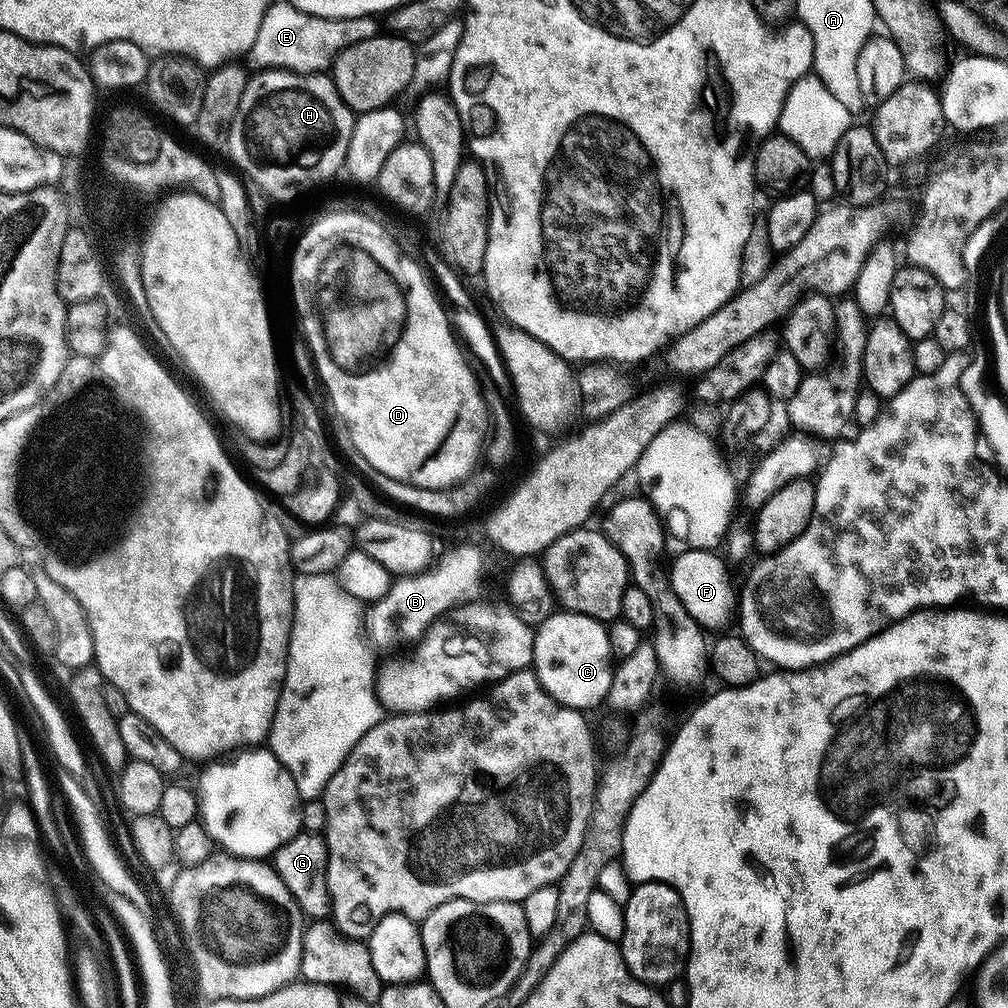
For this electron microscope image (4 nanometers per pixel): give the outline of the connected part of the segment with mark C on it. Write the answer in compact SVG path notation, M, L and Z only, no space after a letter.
M557 610L546 622L538 625L535 634L532 668L542 686L559 704L589 710L607 701L614 657L608 629L601 621L581 612Z

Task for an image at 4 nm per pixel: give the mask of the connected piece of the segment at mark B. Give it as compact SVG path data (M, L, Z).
M467 542L449 547L449 552L427 570L393 579L388 593L363 613L367 639L373 645L383 640L392 644L400 644L403 640L419 641L439 616L479 601L484 588L484 556L473 544Z

